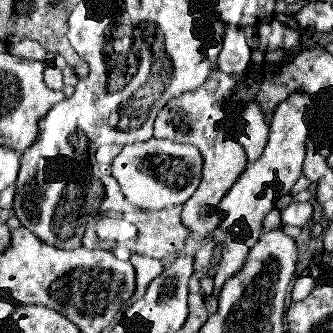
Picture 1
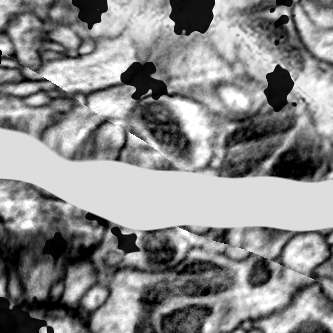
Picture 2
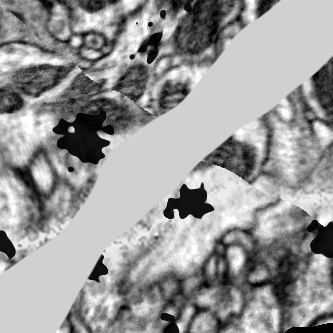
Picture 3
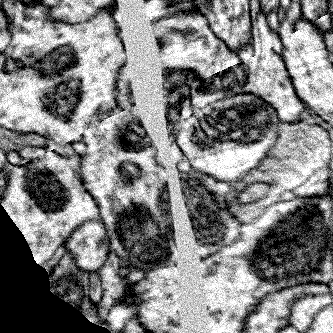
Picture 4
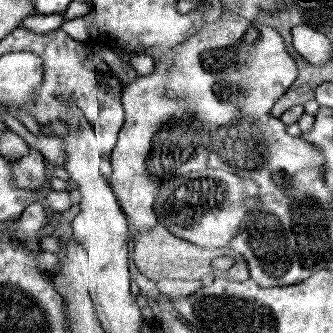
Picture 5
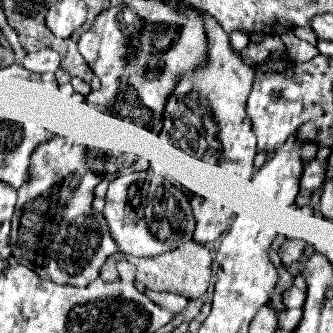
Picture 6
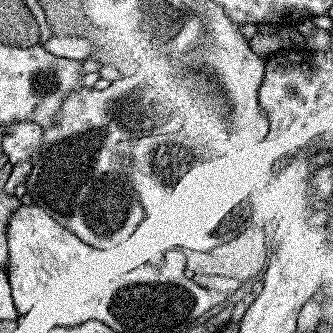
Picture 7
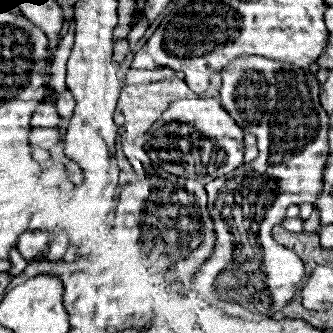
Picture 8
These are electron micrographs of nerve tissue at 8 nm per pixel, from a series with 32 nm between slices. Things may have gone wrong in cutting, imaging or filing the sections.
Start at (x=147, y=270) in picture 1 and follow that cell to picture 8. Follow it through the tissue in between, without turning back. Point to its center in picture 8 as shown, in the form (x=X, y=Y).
(x=144, y=76)

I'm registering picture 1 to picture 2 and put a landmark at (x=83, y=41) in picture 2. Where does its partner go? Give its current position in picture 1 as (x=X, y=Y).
(x=278, y=223)

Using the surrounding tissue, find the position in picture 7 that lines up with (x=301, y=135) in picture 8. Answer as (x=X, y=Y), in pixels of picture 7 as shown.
(x=63, y=146)

